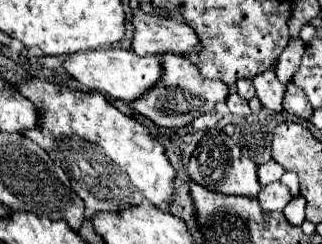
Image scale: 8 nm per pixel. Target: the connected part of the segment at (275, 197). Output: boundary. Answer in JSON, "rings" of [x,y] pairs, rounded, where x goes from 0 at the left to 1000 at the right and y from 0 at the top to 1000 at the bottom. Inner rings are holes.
{"rings":[[[848,746],[835,762],[817,762],[817,787],[798,795],[798,820],[804,820],[804,836],[811,836],[811,852],[823,869],[879,861],[904,820],[904,787],[898,787],[898,770],[885,754]]]}

